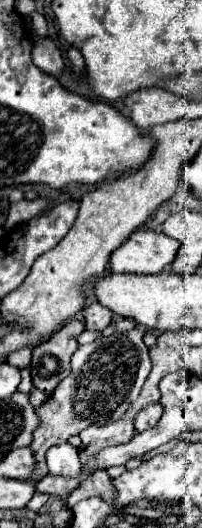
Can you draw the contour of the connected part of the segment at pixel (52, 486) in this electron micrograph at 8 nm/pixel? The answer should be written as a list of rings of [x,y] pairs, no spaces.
[[[48,474],[38,484],[36,492],[46,492],[46,494],[52,494],[52,496],[56,496],[56,498],[60,498],[60,500],[66,502],[68,496],[70,496],[70,492],[76,490],[78,482],[80,482],[80,474],[76,474],[74,478],[64,478],[64,476],[52,476],[52,474]]]

